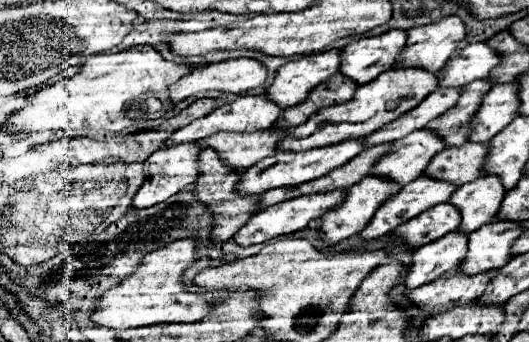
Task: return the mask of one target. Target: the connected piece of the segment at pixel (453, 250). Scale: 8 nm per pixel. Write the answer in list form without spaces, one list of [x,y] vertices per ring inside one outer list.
[[[452,231],[438,241],[426,243],[414,253],[414,261],[408,269],[404,285],[408,289],[420,287],[436,277],[456,271],[468,253],[468,233]]]

